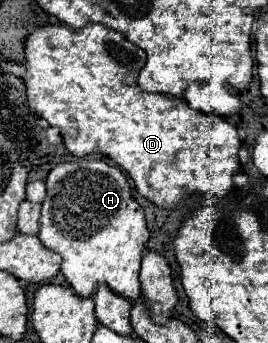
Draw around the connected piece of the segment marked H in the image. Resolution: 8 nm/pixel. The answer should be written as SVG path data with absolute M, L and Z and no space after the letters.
M83 158L77 162L57 164L47 176L47 196L41 204L37 236L47 248L63 256L61 274L79 296L91 296L97 284L107 284L115 294L121 294L129 300L137 300L141 296L139 268L145 242L149 240L149 230L143 218L143 210L133 200L129 182L121 168L107 164L101 158Z

